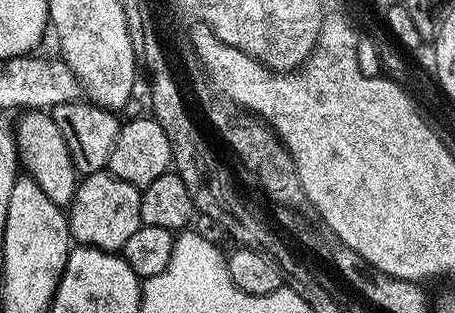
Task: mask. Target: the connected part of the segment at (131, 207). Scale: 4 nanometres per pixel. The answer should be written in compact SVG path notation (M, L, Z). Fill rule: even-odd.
M108 170L84 176L77 184L77 192L67 208L69 234L78 244L97 247L101 251L120 252L128 239L143 224L141 221L142 188L131 185Z

